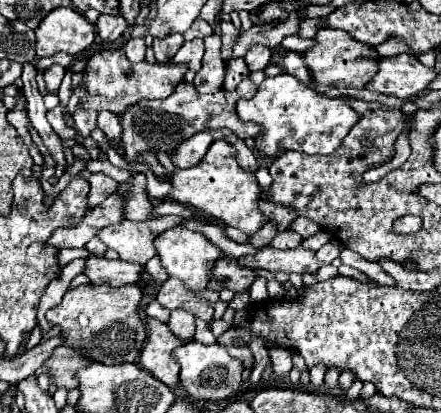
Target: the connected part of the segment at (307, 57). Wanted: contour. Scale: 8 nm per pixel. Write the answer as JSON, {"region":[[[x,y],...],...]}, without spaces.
{"region":[[[330,27],[318,29],[318,33],[314,35],[314,47],[306,49],[302,57],[308,71],[312,73],[310,87],[318,95],[324,95],[328,89],[362,89],[374,77],[378,61],[378,55],[372,47],[368,47],[366,43],[358,43],[356,39],[350,39],[350,35],[346,35],[344,31]]]}

